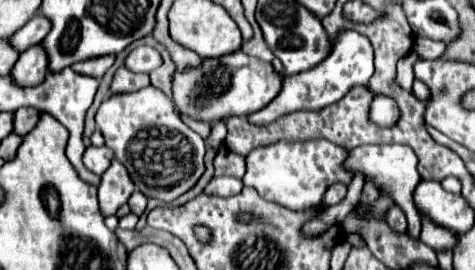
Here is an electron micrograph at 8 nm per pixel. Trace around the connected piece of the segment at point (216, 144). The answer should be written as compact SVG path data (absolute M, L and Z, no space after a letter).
M225 120L213 124L211 135L208 137L208 145L214 149L219 149L224 144L227 135Z

